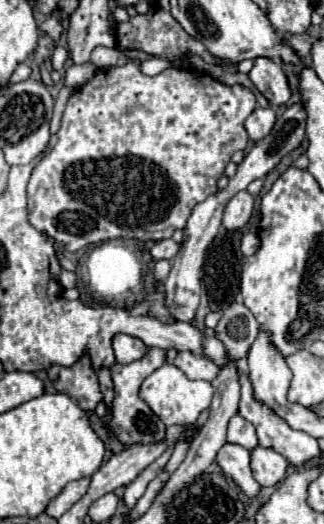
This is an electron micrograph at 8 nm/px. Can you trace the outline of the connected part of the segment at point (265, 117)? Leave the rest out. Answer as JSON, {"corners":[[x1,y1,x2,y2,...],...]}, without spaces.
{"corners":[[255,108,245,122,245,130,251,142,259,142,271,132,273,124,275,124,275,112,271,108]]}

